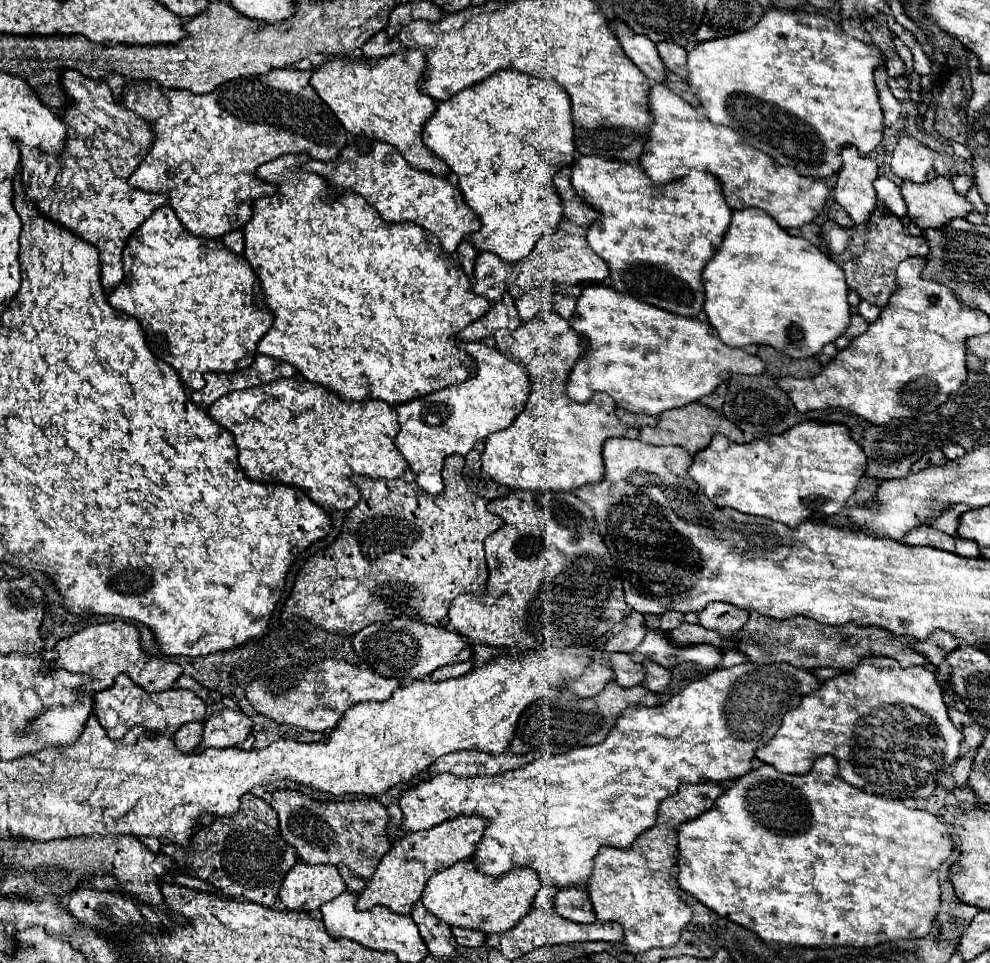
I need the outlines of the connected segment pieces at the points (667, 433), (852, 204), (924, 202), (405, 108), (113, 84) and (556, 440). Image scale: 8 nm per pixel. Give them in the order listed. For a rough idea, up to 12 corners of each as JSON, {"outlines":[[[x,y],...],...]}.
{"outlines":[[[700,403],[664,411],[642,427],[648,445],[678,445],[690,455],[716,433],[744,443],[742,431]],[[854,147],[844,165],[834,187],[856,225],[876,209],[878,165]],[[950,179],[902,183],[908,217],[920,229],[964,219],[972,203]],[[420,51],[328,57],[310,83],[352,135],[446,177],[422,143]],[[108,75],[106,81],[114,99],[120,101],[124,77]],[[554,311],[498,329],[532,391],[488,435],[482,471],[516,489],[574,491],[624,437],[616,401],[576,403],[586,339]]]}

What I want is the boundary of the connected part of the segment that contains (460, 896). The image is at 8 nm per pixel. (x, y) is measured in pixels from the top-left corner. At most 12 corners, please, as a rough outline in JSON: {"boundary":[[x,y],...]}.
{"boundary":[[458,861],[422,903],[450,927],[504,933],[532,909],[532,869],[490,877]]}

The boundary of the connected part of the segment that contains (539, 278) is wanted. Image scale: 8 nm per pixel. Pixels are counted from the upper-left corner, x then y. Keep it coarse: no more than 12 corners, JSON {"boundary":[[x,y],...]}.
{"boundary":[[556,173],[564,215],[532,253],[506,263],[482,251],[473,293],[518,299],[546,283],[602,283],[608,263],[586,243],[598,219]]}

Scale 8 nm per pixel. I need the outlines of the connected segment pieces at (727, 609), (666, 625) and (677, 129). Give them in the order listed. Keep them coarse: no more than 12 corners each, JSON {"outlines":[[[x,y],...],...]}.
{"outlines":[[[708,603],[700,625],[730,637],[744,627],[748,611]],[[682,613],[660,615],[660,631],[672,631],[682,621]],[[666,85],[640,165],[660,185],[704,169],[730,209],[812,223],[828,185],[716,125]]]}

